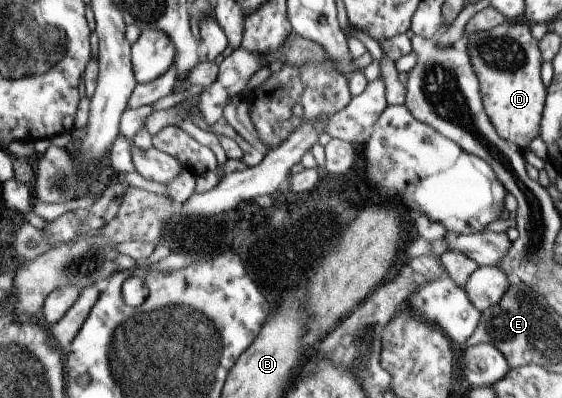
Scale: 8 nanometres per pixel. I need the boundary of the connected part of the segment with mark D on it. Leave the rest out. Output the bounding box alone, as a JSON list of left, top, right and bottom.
[466,21,546,151]

